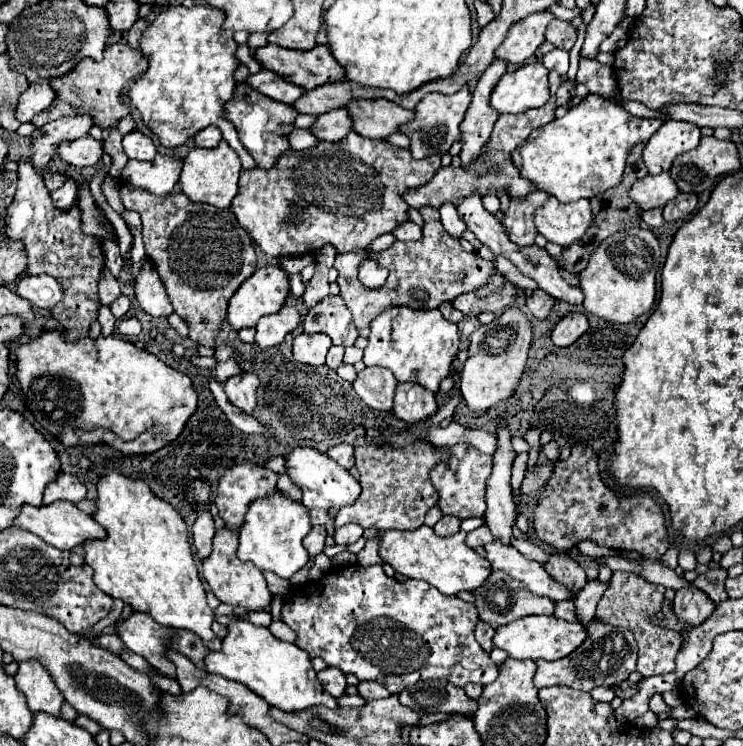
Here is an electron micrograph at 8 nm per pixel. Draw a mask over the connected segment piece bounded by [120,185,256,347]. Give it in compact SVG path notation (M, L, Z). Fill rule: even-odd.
M122 185L120 197L122 197L126 209L138 211L142 217L142 223L144 223L142 237L144 237L144 245L146 245L146 255L156 265L176 313L180 317L188 319L190 339L198 345L214 347L214 339L226 319L226 309L228 309L230 297L256 271L256 253L254 253L248 233L240 227L234 213L220 211L216 207L202 205L202 203L192 203L186 197L182 197L182 193L156 197L152 193L144 193L142 189L134 191L134 189L128 189L126 185Z

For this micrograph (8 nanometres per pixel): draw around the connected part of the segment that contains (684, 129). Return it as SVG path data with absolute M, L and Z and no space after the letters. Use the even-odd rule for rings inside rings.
M664 121L644 147L644 163L650 175L668 171L672 161L700 143L700 127L686 121Z

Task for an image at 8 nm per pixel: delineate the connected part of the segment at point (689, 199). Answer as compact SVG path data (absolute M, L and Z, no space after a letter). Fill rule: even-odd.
M678 193L678 197L674 197L672 201L668 201L664 205L664 221L680 221L680 219L686 219L690 213L694 213L696 209L696 195L692 193Z

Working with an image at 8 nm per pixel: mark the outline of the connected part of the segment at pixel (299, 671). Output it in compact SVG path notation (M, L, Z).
M234 619L228 625L228 635L222 641L222 651L208 653L206 671L218 673L232 681L240 681L256 695L260 695L268 705L278 707L286 713L314 709L318 705L324 705L328 709L338 707L336 699L328 695L322 683L316 679L316 671L312 669L310 657L302 653L298 645L284 643L276 639L266 627L244 623L242 619Z

